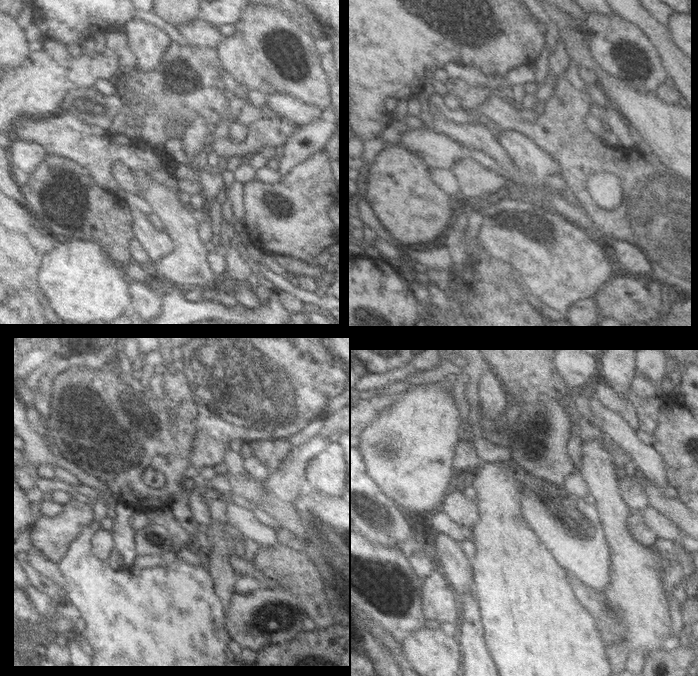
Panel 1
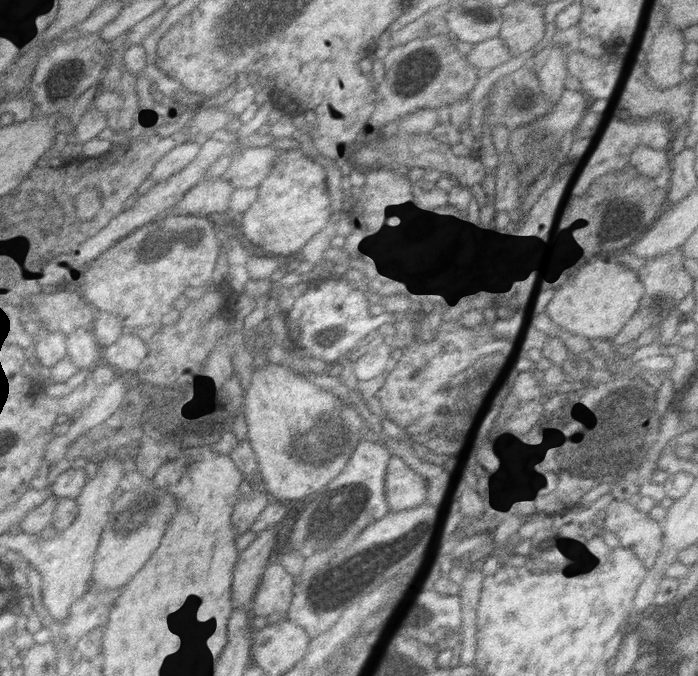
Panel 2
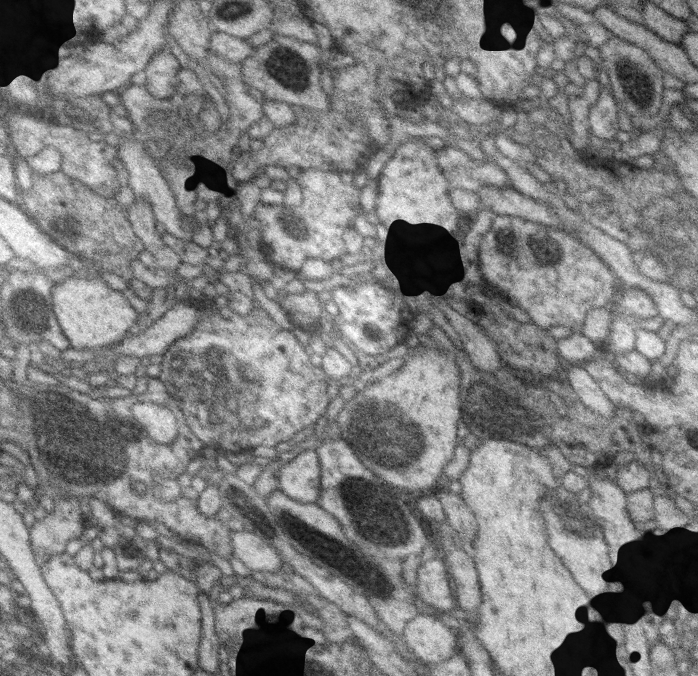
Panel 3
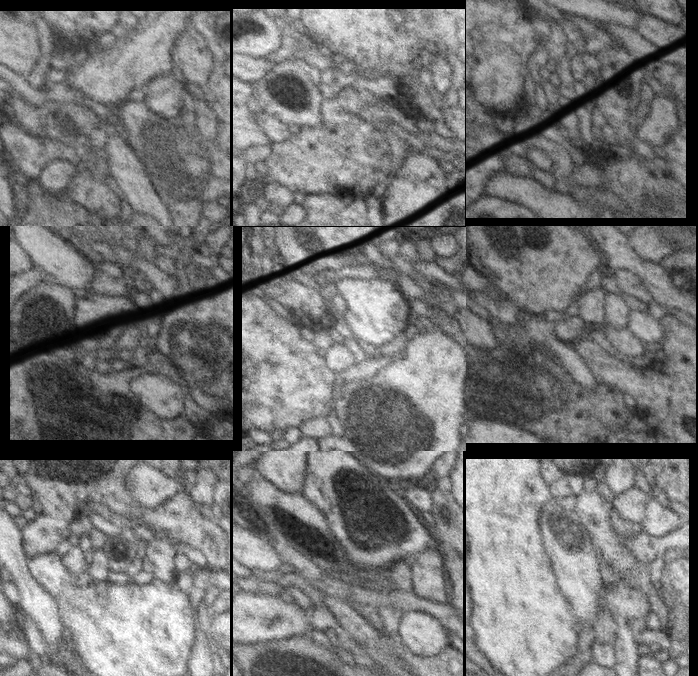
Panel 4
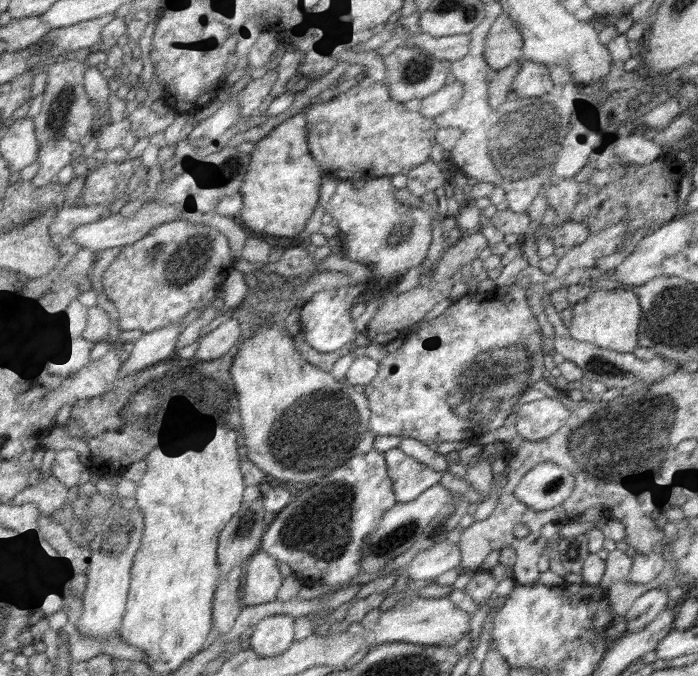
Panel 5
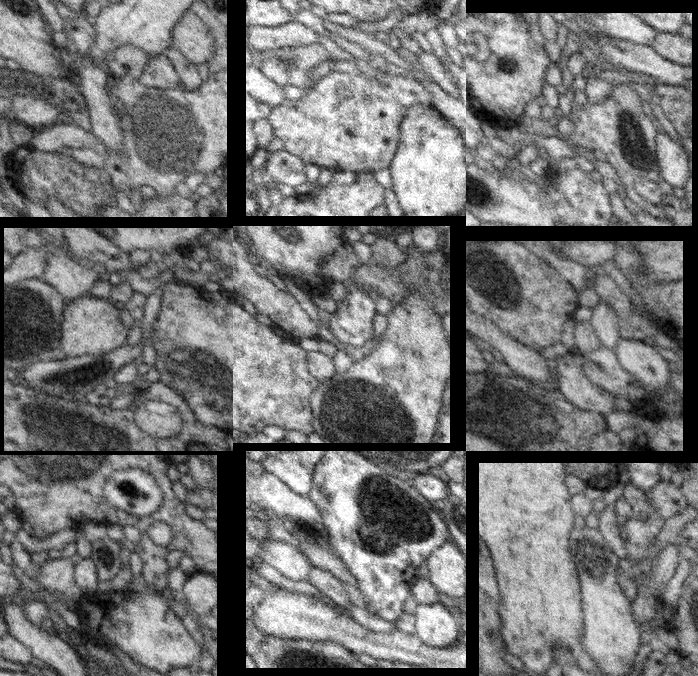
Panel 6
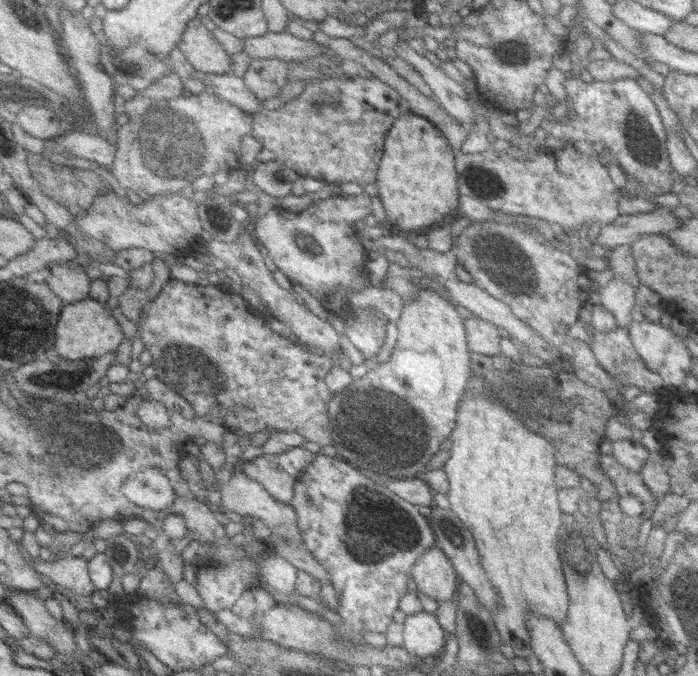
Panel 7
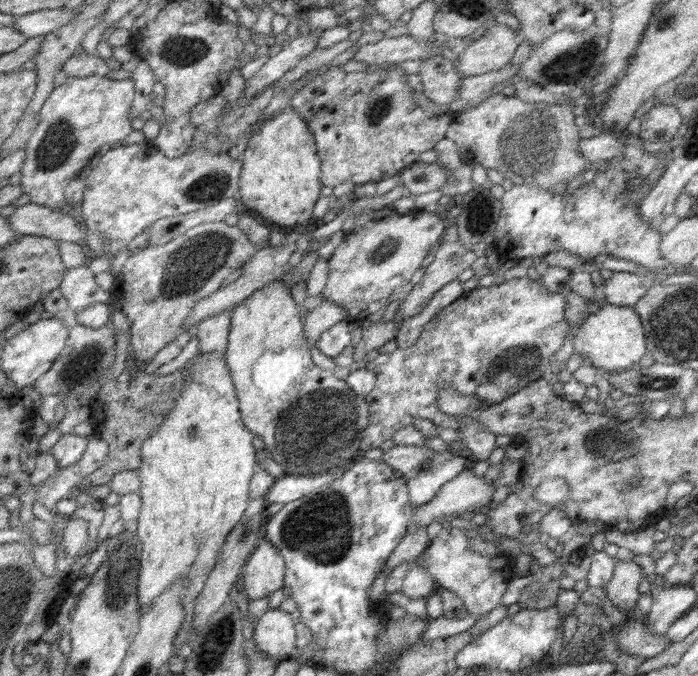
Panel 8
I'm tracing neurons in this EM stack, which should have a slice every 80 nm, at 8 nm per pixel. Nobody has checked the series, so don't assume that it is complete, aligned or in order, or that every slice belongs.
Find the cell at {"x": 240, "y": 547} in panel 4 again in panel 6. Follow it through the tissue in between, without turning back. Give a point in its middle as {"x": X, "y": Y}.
{"x": 292, "y": 562}

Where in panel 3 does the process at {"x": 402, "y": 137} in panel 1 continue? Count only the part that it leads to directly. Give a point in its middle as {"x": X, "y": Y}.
{"x": 461, "y": 172}

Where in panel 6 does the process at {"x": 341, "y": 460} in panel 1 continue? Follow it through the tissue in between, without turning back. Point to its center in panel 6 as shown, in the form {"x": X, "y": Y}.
{"x": 297, "y": 468}

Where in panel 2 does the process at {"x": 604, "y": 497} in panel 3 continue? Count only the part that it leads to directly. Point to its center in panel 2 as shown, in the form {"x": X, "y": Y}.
{"x": 66, "y": 562}

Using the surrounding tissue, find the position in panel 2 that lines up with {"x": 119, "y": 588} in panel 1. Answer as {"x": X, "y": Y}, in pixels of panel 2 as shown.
{"x": 580, "y": 594}

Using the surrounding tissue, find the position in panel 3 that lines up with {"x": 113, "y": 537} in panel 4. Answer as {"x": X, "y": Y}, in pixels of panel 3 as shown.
{"x": 121, "y": 537}

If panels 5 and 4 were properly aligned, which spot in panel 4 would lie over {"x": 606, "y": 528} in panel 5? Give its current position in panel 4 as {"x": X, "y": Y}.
{"x": 83, "y": 527}

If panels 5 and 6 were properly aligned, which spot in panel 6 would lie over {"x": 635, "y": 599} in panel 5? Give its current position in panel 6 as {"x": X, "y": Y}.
{"x": 46, "y": 603}

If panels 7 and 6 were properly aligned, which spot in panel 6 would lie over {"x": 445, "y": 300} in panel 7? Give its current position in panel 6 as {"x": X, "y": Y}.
{"x": 429, "y": 292}

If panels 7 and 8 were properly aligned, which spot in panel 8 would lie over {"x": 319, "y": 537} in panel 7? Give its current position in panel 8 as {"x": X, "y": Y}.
{"x": 378, "y": 537}

